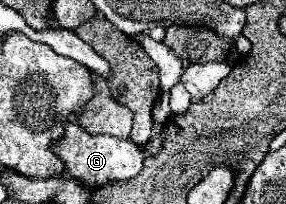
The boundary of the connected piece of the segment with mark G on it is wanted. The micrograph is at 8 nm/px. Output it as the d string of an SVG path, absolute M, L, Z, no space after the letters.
M67 122L65 136L61 138L61 142L53 146L53 152L65 162L69 176L83 180L91 188L99 188L111 180L133 178L143 168L143 158L145 158L145 154L131 140L121 140L115 136L107 136L107 134L91 136L89 132L85 132L83 128L71 122Z

